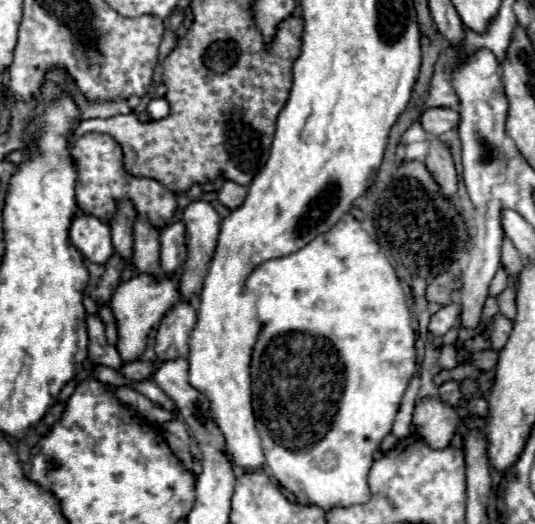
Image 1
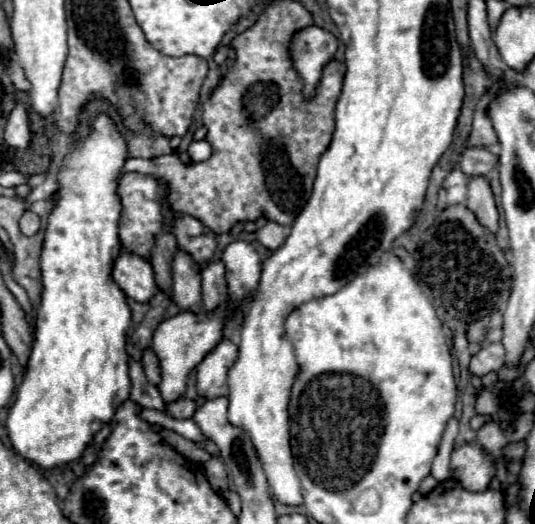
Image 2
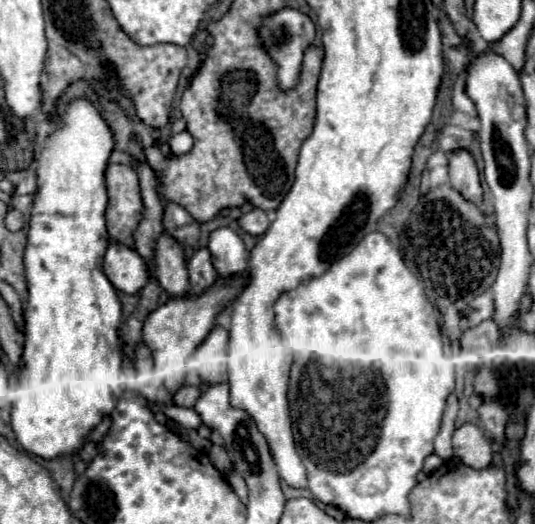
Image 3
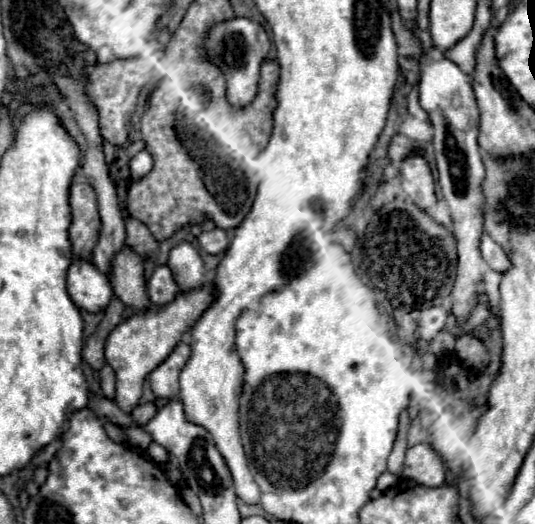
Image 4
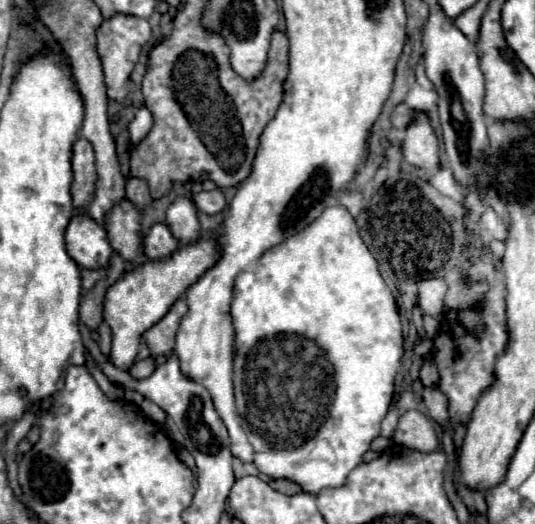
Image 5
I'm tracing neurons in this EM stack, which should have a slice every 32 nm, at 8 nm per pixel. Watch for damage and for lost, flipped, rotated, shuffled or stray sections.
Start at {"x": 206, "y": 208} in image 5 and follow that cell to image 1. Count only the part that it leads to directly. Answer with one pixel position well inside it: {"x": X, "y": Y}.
{"x": 231, "y": 195}

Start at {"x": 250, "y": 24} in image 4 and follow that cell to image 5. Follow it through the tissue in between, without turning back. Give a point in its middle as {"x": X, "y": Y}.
{"x": 246, "y": 14}

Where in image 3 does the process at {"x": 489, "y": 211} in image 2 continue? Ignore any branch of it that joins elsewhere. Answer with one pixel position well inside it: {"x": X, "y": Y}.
{"x": 464, "y": 174}

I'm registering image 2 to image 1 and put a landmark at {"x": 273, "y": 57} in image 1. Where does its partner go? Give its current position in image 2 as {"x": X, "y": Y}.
{"x": 316, "y": 98}

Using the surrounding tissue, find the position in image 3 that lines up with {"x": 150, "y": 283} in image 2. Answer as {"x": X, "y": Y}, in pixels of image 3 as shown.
{"x": 138, "y": 274}

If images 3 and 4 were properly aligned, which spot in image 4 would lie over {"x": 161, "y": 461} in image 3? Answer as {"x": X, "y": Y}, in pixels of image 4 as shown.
{"x": 115, "y": 480}

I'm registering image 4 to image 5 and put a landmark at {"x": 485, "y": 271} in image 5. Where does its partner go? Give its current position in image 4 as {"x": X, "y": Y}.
{"x": 481, "y": 299}

